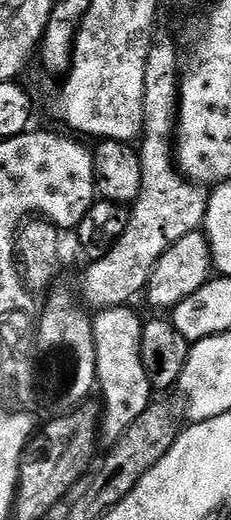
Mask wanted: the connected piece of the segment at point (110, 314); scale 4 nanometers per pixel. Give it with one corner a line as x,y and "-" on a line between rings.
104,310
93,319
96,345
96,377
98,390
103,390
101,402
103,418
101,428
102,442
116,445
125,437
148,406
153,402
153,388
143,363
145,346
144,320
131,319
131,315
122,315
116,310

